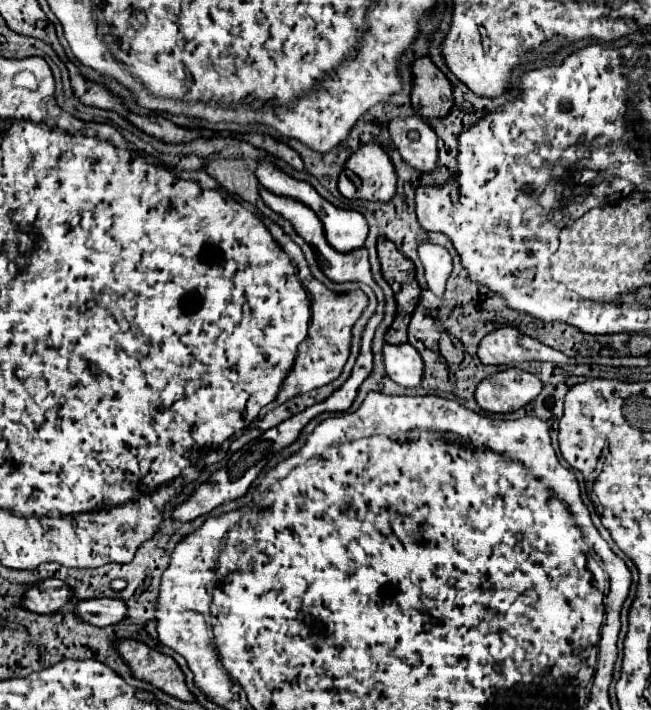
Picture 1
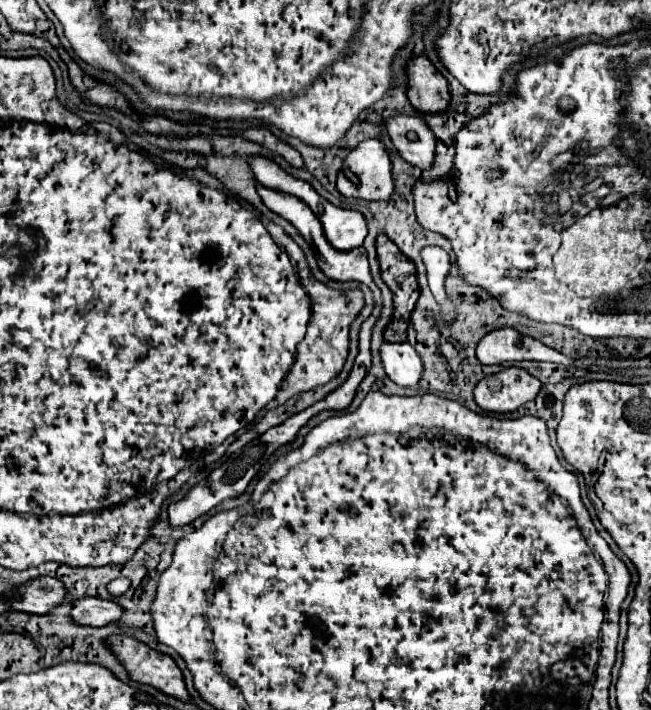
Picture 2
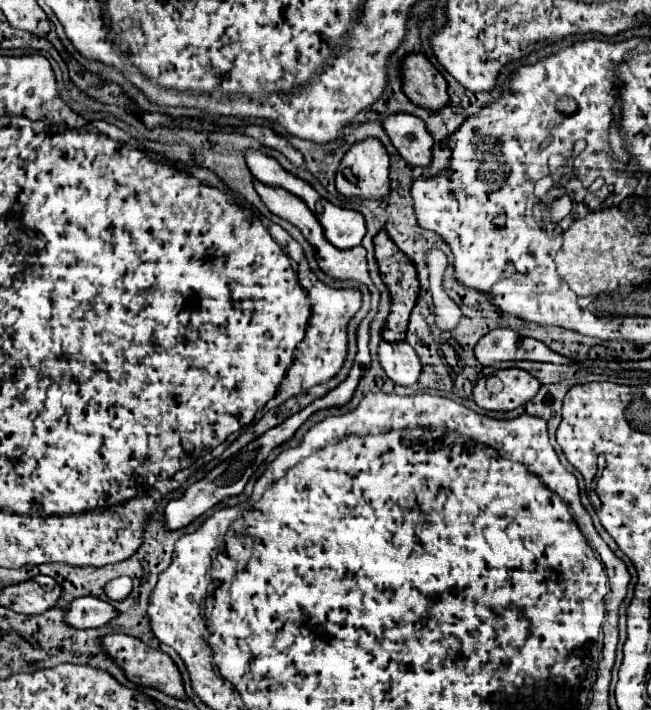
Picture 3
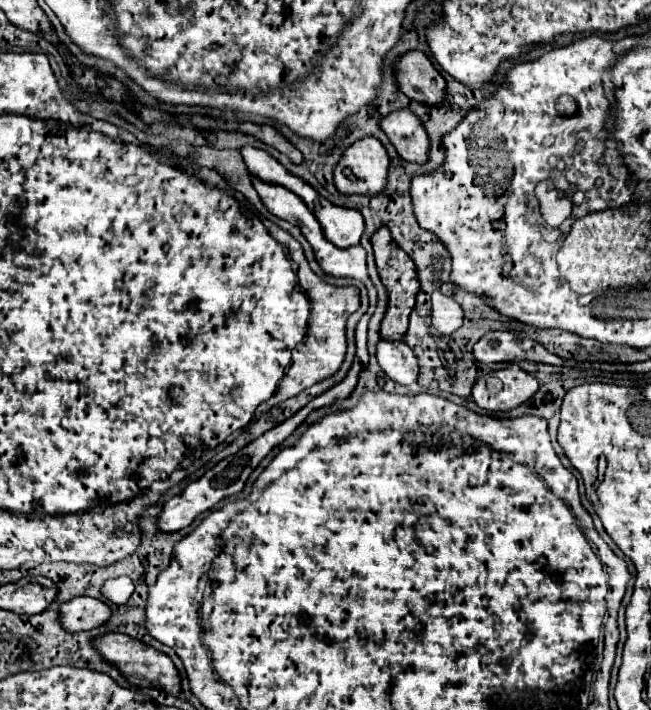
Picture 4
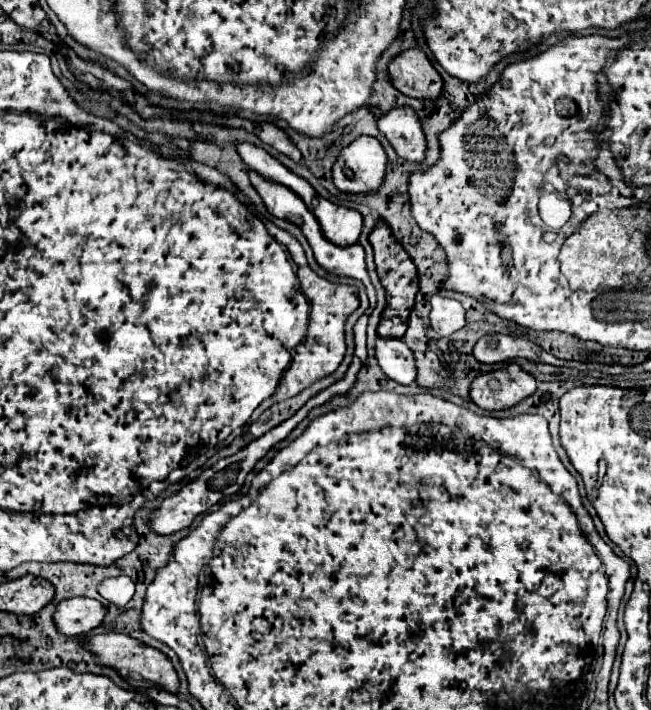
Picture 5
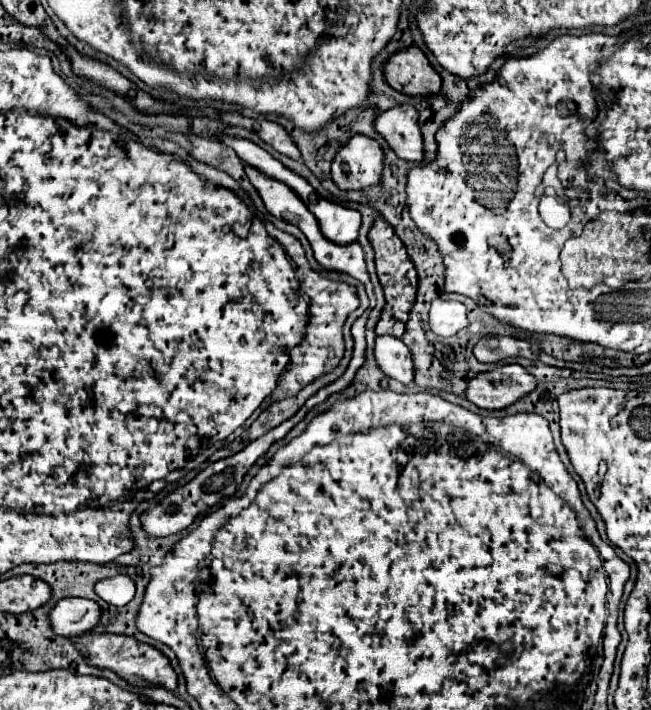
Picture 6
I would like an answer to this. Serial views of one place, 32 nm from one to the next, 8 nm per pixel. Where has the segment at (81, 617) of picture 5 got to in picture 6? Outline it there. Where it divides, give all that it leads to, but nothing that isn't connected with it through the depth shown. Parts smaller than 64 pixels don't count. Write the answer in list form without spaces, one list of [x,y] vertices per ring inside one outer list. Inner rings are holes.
[[[64,598],[50,610],[48,620],[58,636],[80,636],[98,624],[100,606],[86,598]]]

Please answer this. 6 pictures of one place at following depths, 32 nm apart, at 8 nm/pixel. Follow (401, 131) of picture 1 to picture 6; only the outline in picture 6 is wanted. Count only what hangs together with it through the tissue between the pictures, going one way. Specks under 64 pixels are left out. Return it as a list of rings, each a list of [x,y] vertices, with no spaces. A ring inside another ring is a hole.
[[[398,104],[380,112],[374,120],[376,132],[388,142],[398,158],[422,162],[424,146],[418,126],[418,112],[410,104]]]

